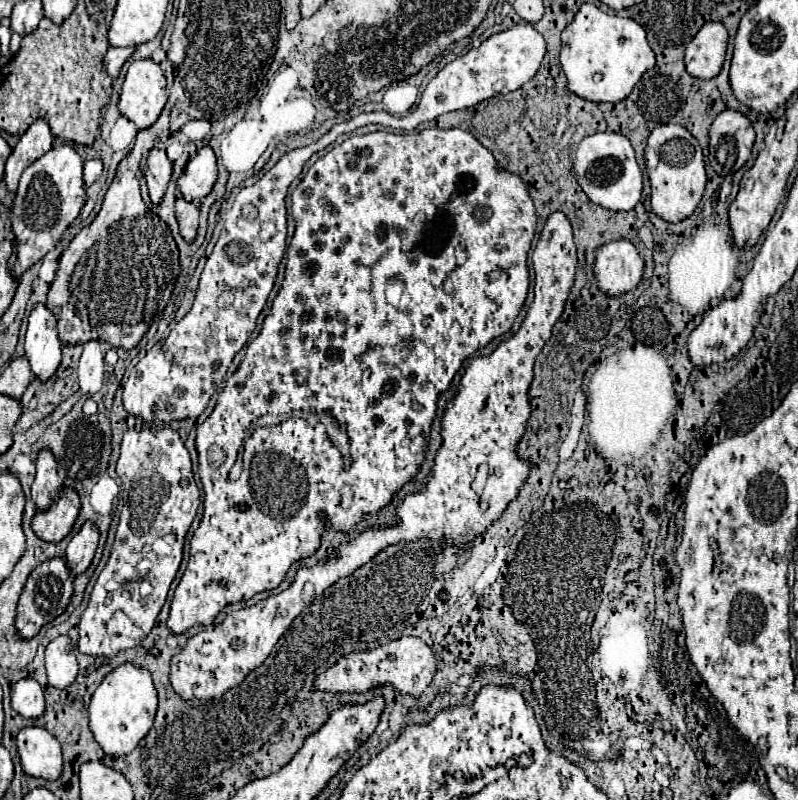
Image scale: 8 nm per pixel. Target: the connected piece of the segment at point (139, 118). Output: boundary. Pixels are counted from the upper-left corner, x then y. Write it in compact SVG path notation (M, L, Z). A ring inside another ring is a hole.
M153 59L133 61L121 89L121 115L131 119L137 129L147 129L161 115L165 101L167 83L161 65Z

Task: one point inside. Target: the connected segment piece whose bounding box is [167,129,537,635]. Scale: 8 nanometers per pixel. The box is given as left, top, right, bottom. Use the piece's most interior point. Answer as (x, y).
(375, 316)

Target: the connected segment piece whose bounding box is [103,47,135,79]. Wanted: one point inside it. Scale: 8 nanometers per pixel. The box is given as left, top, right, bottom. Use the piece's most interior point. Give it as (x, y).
(114, 60)

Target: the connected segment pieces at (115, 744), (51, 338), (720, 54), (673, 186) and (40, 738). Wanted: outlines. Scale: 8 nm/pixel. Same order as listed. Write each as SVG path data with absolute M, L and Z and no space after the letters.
M123 663L115 671L111 671L93 693L89 703L89 727L105 755L119 759L129 755L149 733L149 729L153 727L155 709L157 691L153 687L151 673L131 663Z
M35 305L29 315L25 333L25 357L31 363L31 371L47 381L61 363L61 341L57 339L57 319L43 305Z
M721 23L703 25L685 49L687 73L697 79L713 79L719 75L727 51L727 29Z
M659 125L649 135L645 147L645 161L651 181L653 213L669 223L679 223L687 219L697 209L707 183L703 153L697 139L681 125Z
M25 727L17 735L21 767L31 777L55 781L61 775L61 745L43 727Z

